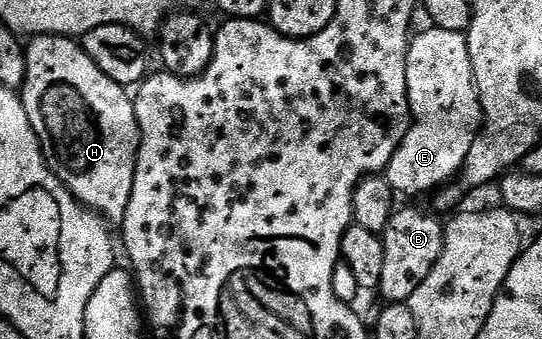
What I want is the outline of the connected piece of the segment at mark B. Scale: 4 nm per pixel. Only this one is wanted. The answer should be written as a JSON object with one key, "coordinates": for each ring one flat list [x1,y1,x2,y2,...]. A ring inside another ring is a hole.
{"coordinates":[[401,208,394,211,385,227,383,239,383,278,379,295,390,304,403,304,422,285,443,252,445,224,421,208]]}

